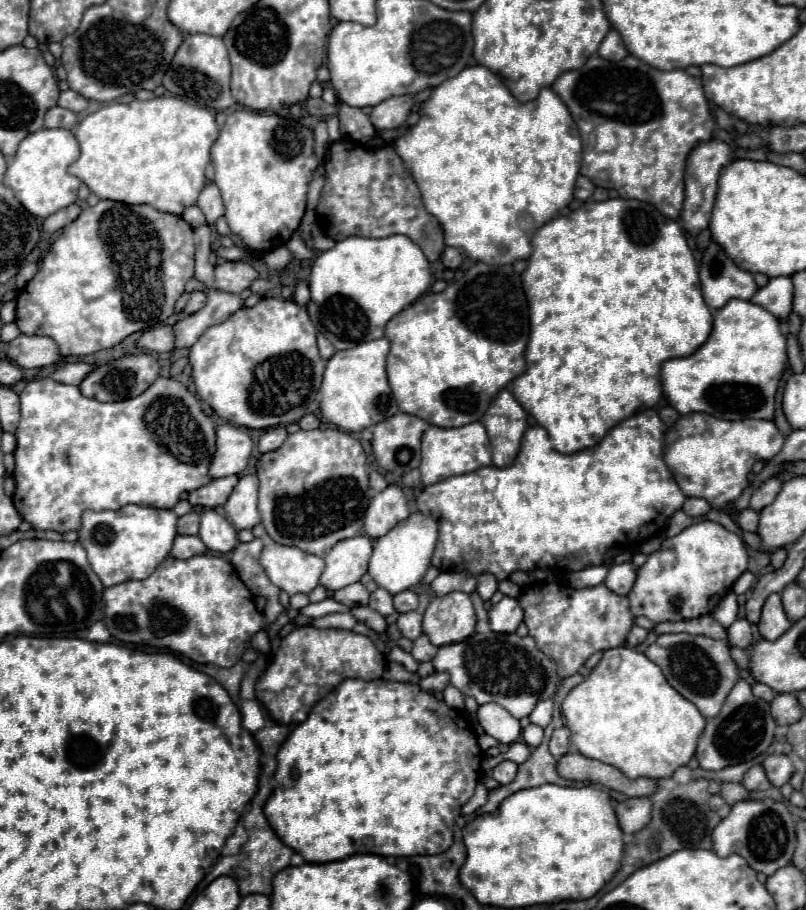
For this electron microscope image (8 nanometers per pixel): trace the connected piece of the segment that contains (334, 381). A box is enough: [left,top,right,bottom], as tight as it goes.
[320,338,398,432]

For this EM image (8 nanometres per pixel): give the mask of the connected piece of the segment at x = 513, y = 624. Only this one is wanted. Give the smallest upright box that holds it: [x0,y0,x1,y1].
[488,598,524,634]

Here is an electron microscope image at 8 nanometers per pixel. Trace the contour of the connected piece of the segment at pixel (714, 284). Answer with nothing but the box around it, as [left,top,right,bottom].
[700,242,758,310]

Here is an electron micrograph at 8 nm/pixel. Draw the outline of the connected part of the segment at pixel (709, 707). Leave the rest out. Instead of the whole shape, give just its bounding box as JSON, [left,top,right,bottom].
[644,634,738,718]

